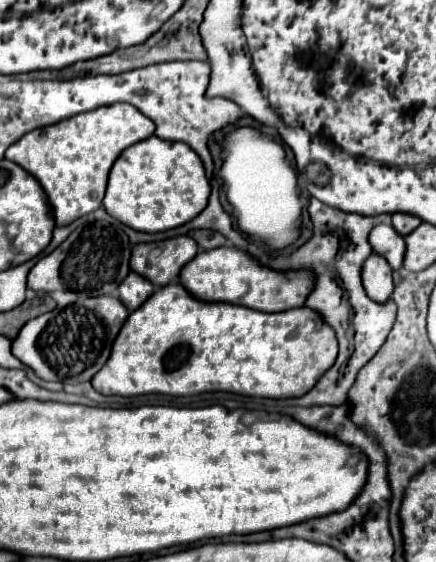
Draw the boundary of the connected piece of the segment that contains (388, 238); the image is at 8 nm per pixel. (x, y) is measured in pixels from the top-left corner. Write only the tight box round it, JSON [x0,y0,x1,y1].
[369,225,405,269]

